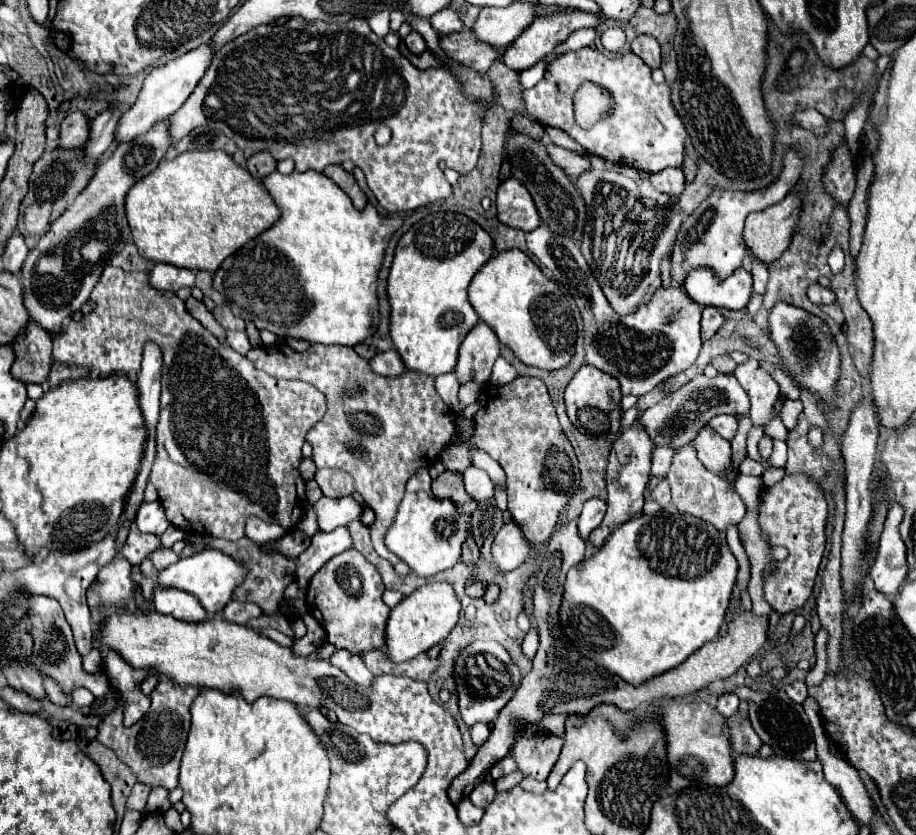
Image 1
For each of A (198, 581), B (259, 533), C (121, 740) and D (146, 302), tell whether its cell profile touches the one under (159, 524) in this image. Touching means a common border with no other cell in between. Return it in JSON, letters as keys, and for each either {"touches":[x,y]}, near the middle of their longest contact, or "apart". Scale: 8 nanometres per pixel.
{"A":"apart","B":"apart","C":"apart","D":{"touches":[164,511]}}

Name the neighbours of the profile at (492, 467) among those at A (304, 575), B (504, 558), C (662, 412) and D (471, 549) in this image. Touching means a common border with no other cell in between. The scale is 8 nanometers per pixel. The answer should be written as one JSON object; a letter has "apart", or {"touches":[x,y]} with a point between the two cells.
{"A":"apart","B":"apart","C":"apart","D":"apart"}

